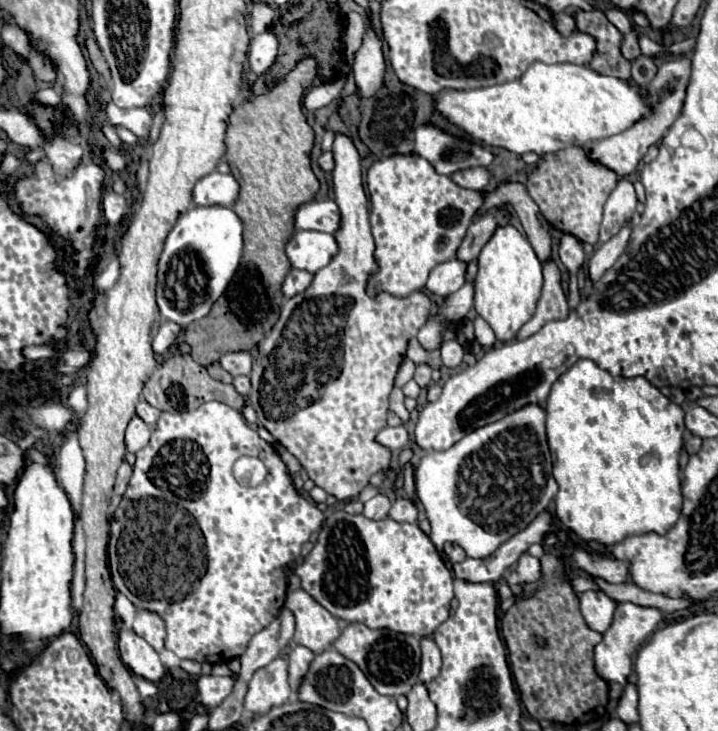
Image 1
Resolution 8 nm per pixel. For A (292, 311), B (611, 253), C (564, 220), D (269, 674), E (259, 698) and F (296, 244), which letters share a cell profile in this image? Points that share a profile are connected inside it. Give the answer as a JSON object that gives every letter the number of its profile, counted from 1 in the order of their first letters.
{"A":1,"B":2,"C":3,"D":4,"E":4,"F":5}

